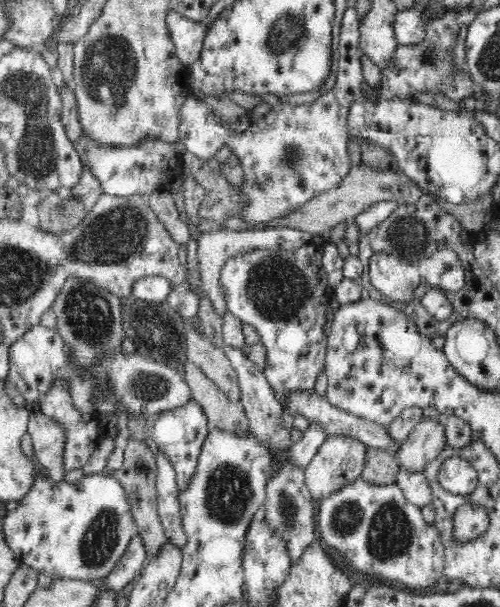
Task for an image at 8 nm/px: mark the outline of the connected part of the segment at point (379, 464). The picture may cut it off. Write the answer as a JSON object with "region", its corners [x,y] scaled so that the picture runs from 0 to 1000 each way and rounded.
{"region":[[[736,738],[722,784],[744,797],[776,799],[788,796],[800,771],[798,759],[784,746]]]}

